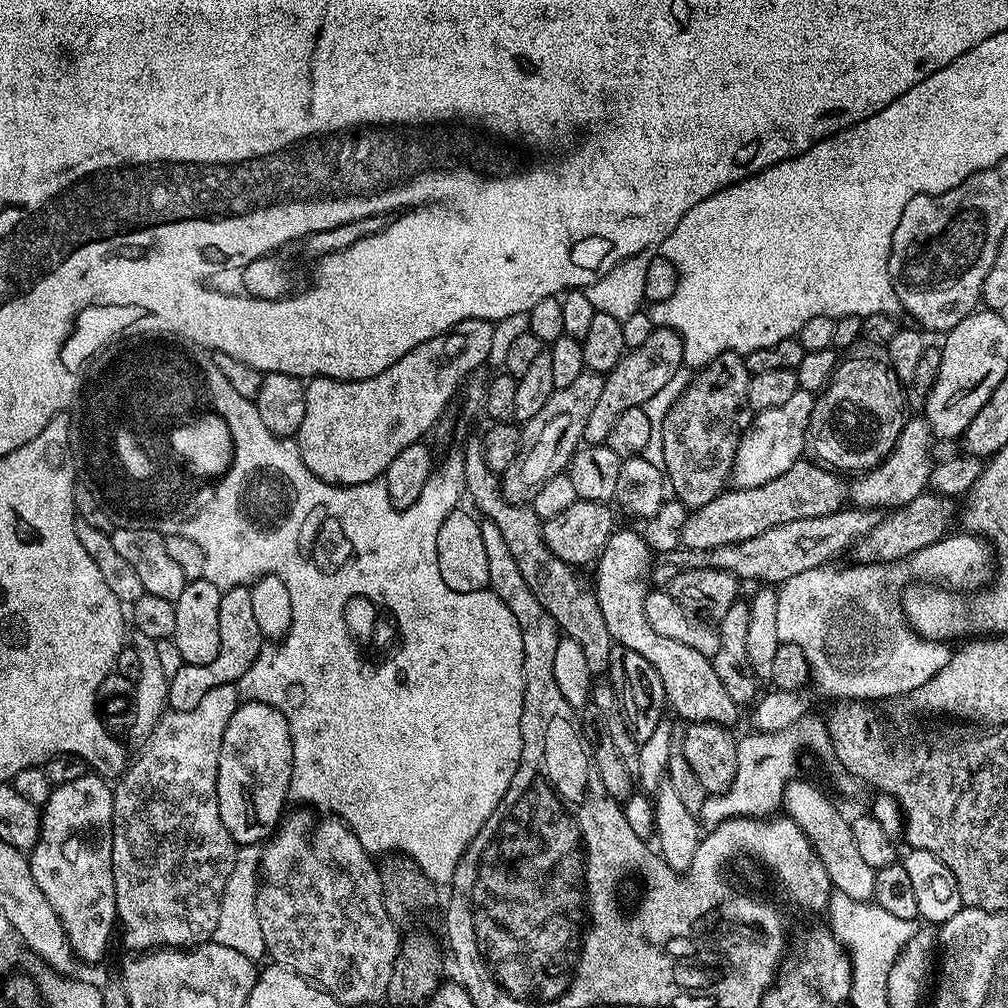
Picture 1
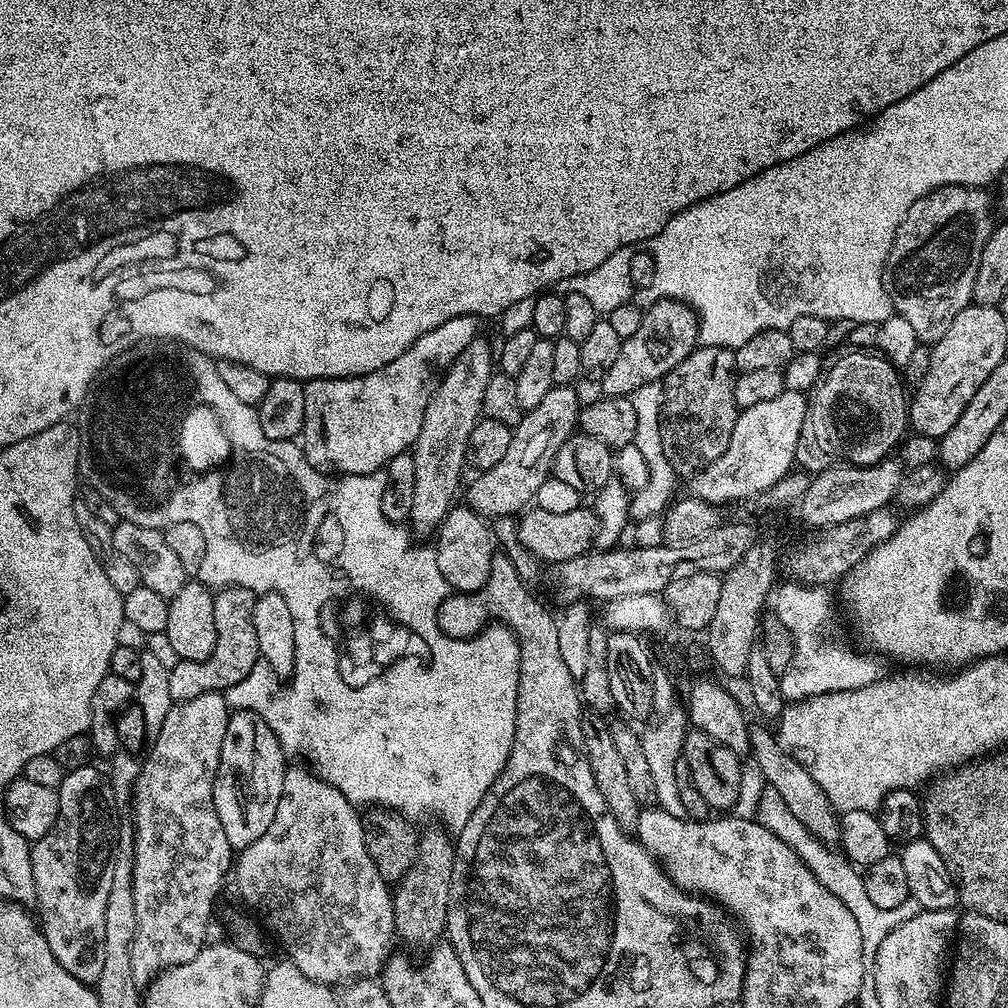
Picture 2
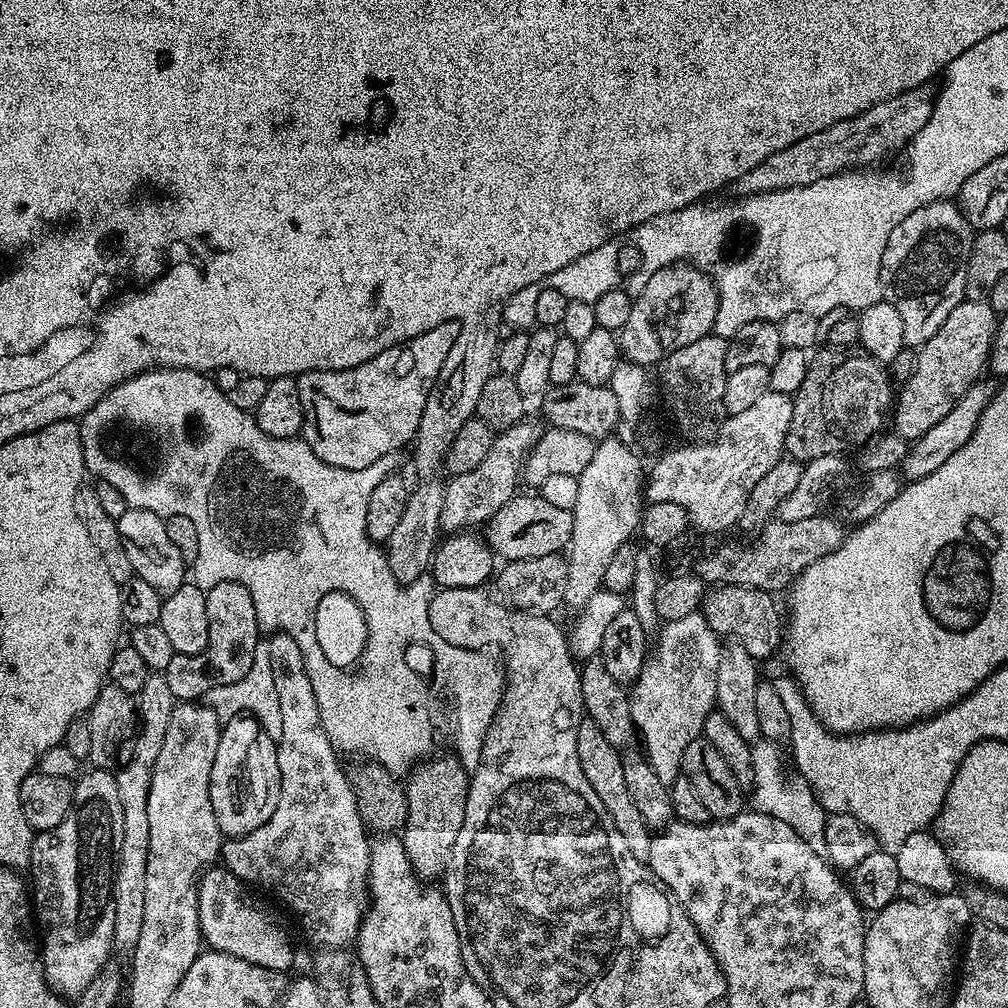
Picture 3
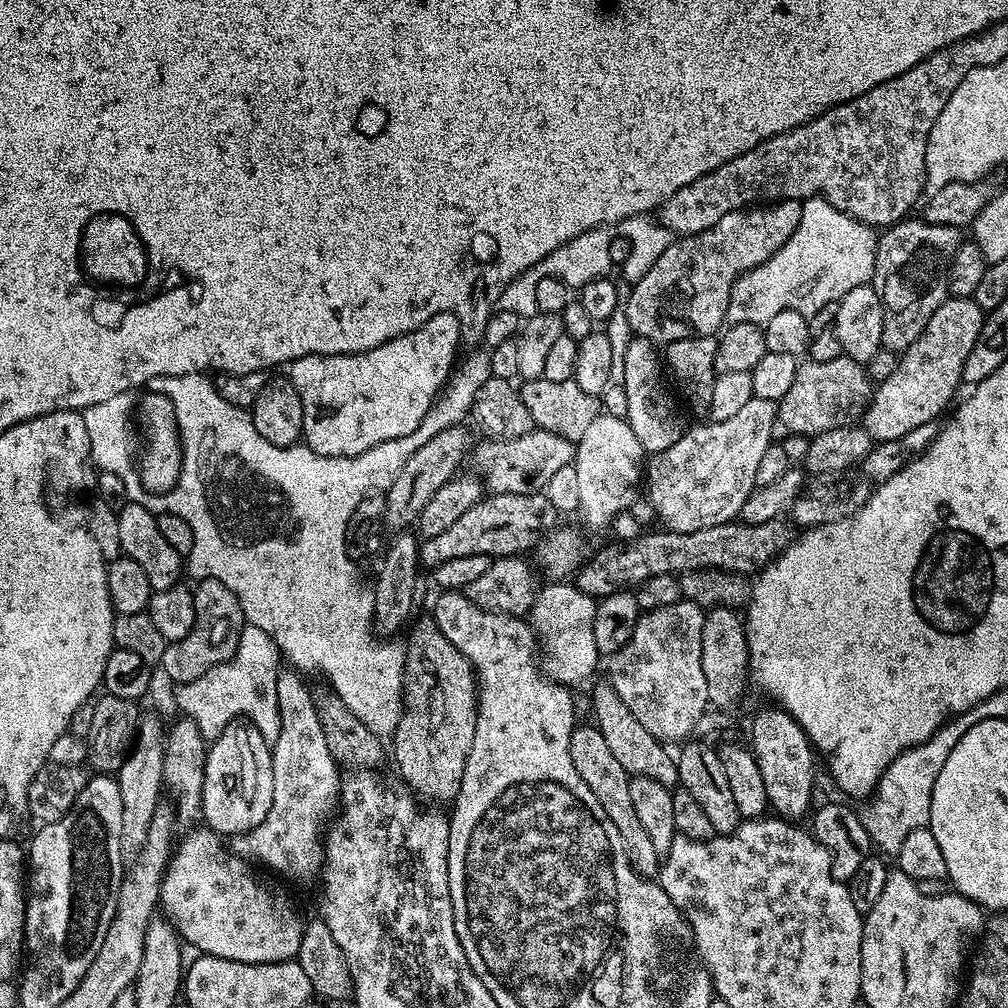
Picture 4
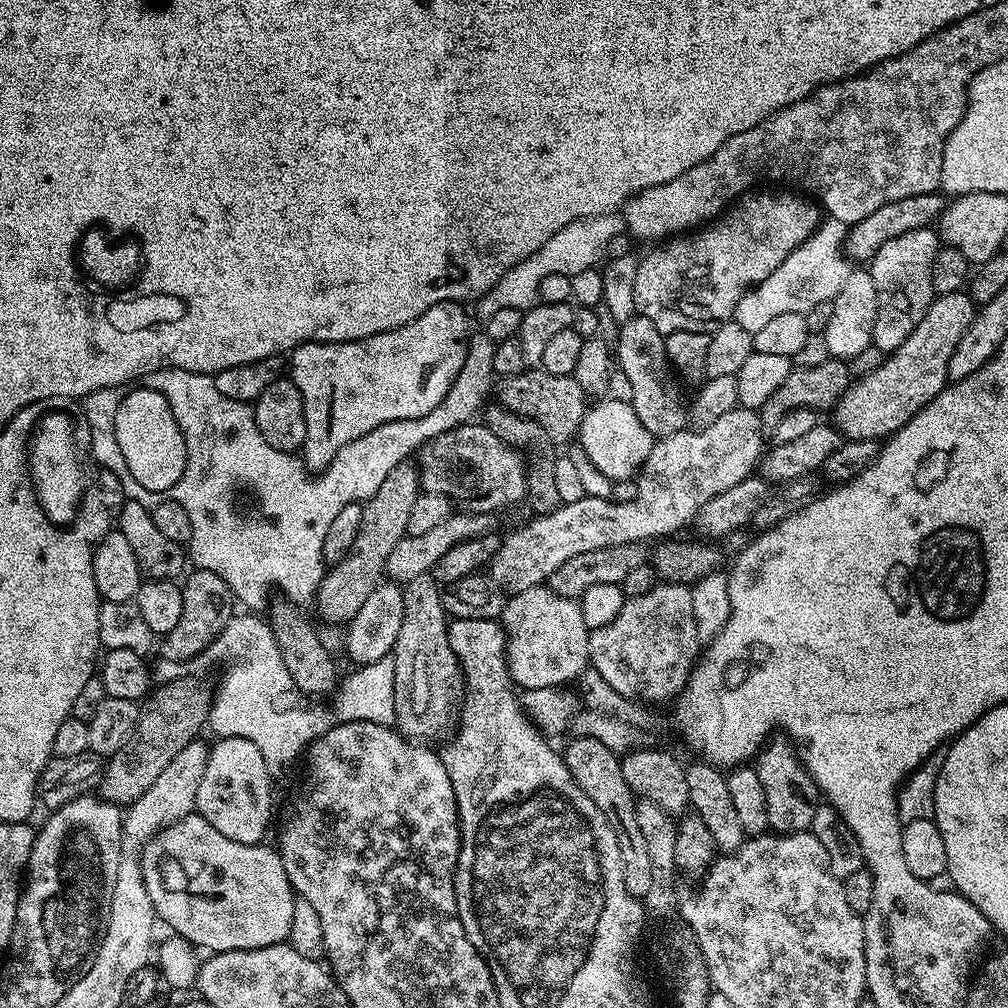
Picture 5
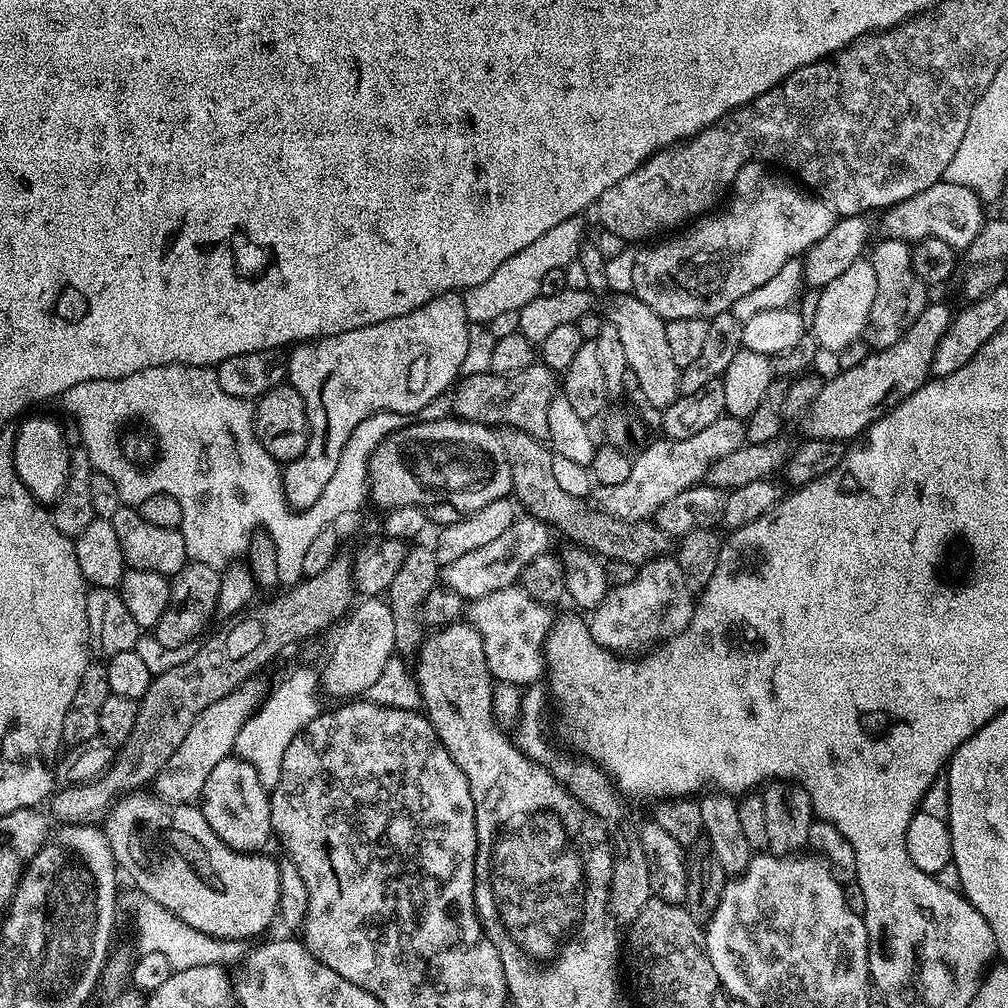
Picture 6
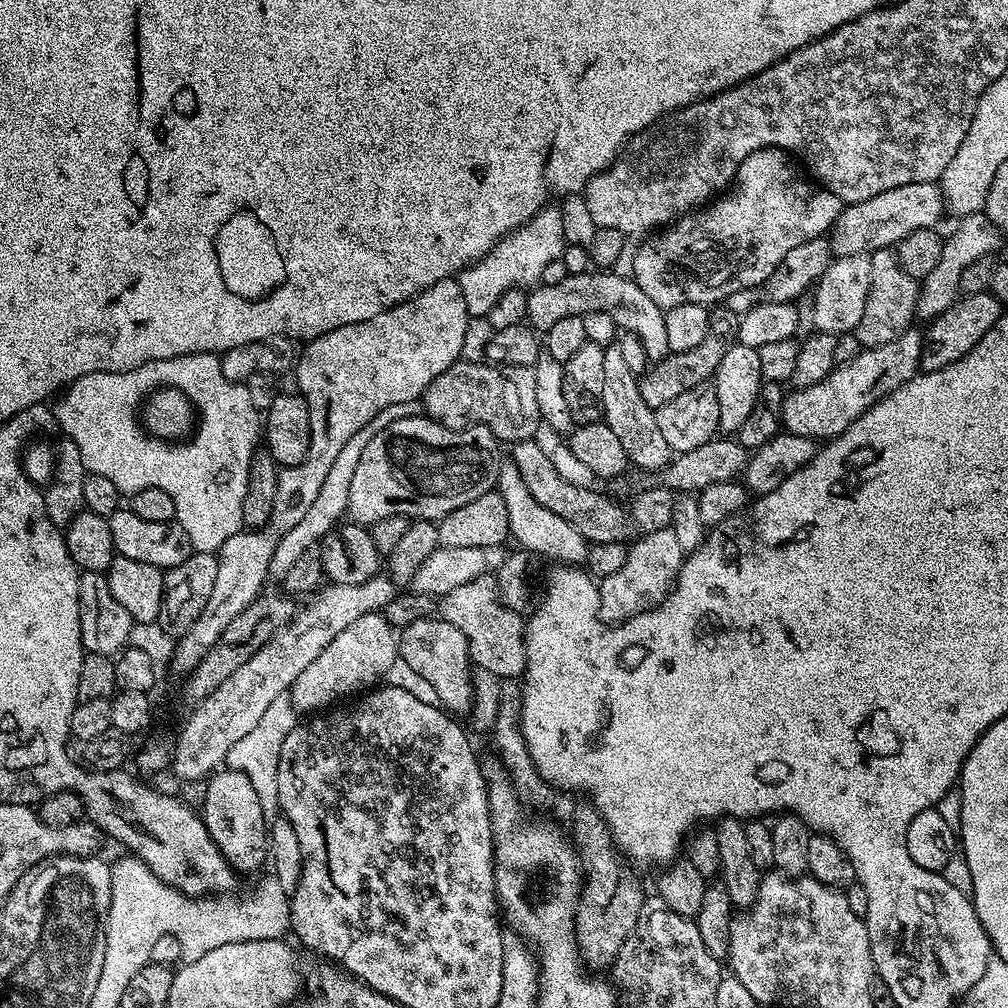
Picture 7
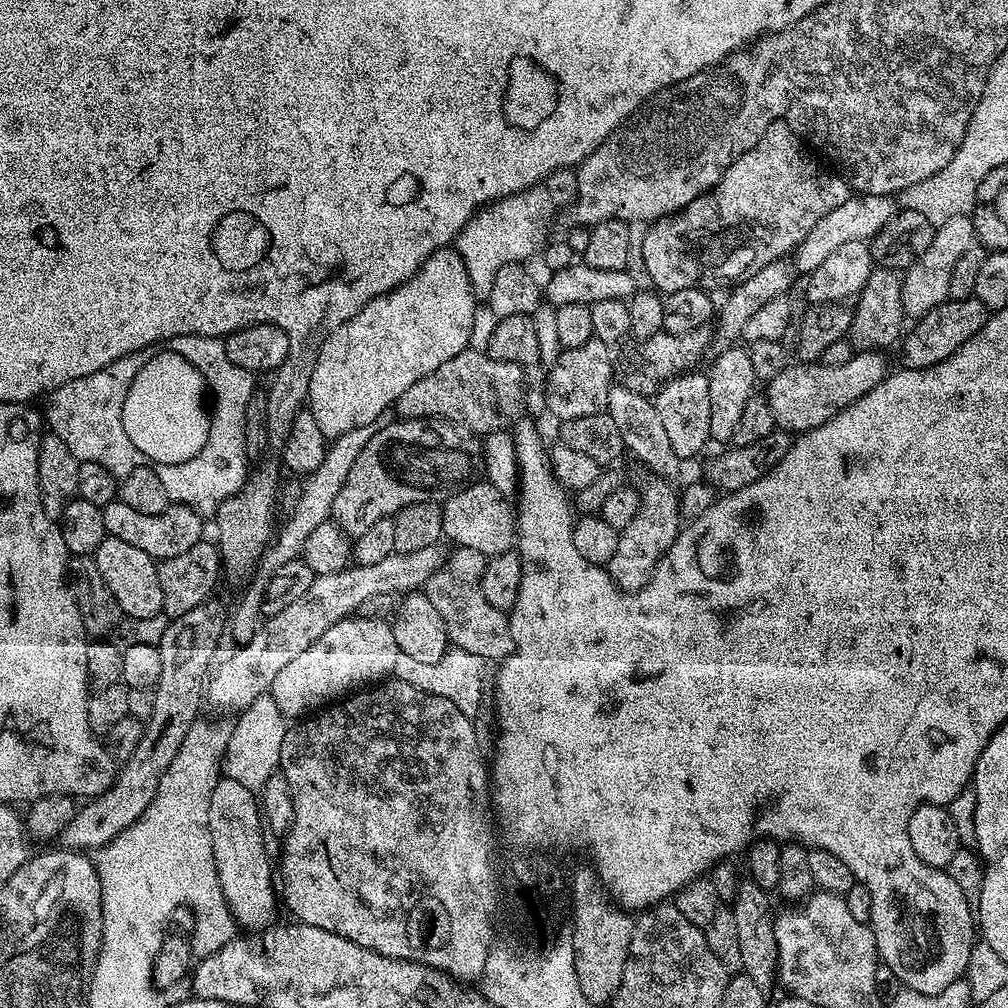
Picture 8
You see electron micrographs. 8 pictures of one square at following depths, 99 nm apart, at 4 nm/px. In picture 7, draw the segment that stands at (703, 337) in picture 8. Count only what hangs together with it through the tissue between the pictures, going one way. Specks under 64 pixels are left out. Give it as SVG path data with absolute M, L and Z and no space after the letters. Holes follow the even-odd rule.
M727 306L713 307L711 313L712 325L706 334L706 342L694 346L694 350L673 352L665 356L663 360L653 363L639 377L642 402L646 402L646 406L653 410L666 406L666 402L678 398L678 394L686 394L686 390L699 384L707 384L715 377L718 362L722 362L722 354L726 354L728 347L737 339L740 316Z

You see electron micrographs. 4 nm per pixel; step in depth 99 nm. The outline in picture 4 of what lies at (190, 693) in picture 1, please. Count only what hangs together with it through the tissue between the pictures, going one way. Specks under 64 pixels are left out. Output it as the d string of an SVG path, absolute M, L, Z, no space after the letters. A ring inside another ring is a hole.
M201 580L195 585L192 593L194 598L194 626L190 634L181 640L165 643L164 653L159 667L164 668L166 675L172 679L173 685L194 682L194 678L202 678L211 668L224 664L236 653L240 635L245 626L244 606L220 580Z

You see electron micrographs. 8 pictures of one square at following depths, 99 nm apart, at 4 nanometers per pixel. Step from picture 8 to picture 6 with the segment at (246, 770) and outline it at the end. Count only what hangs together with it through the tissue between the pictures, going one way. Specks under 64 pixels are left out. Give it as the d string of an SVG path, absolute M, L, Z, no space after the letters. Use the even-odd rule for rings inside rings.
M296 668L285 680L280 680L273 686L272 693L261 699L256 710L238 730L235 755L250 762L250 766L258 770L258 782L262 782L264 788L270 790L278 786L278 778L282 774L282 754L286 754L286 746L294 742L298 733L314 717L320 715L320 696L322 697L322 685L317 673L312 673L308 668Z

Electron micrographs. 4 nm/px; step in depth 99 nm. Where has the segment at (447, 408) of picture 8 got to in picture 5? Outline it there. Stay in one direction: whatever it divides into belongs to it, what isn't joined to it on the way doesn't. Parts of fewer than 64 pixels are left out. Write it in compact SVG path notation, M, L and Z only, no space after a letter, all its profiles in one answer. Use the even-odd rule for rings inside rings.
M525 370L516 376L503 377L499 384L494 396L503 408L509 408L516 414L538 422L541 433L545 437L549 436L556 444L571 445L577 439L586 411L586 397L582 386L578 386L575 375L563 376L546 374L542 370Z

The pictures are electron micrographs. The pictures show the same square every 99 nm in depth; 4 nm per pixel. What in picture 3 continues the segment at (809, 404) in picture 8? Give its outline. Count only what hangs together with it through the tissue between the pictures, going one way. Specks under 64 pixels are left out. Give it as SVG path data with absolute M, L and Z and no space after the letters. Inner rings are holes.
M964 299L942 322L938 334L918 349L914 374L902 385L890 417L894 432L913 442L923 437L948 414L970 386L985 375L992 340L996 336L998 313L987 300Z

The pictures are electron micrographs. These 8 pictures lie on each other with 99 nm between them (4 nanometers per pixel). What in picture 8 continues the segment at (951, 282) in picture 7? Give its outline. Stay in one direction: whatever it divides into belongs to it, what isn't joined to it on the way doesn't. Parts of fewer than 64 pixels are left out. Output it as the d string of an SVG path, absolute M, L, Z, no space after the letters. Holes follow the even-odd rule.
M971 215L955 216L950 222L942 222L937 228L930 246L922 255L917 256L914 263L902 276L902 306L908 318L919 318L930 314L930 310L949 299L950 274L958 263L958 258L966 254L977 243L976 228L972 224Z

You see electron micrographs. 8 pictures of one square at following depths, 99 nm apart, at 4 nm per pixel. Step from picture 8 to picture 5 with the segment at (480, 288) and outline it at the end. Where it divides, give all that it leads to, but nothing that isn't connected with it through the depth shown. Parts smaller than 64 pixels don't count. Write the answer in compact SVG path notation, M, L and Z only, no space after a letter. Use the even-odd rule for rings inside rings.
M615 215L592 216L592 224L588 224L588 236L584 236L584 252L588 252L588 256L584 256L584 260L580 260L580 252L576 252L576 248L580 248L580 240L576 240L576 228L580 228L580 223L576 220L570 222L570 226L562 226L562 230L558 230L558 234L554 234L554 238L548 239L546 246L542 246L542 250L534 250L534 254L530 254L530 258L526 258L518 266L514 266L509 272L502 274L502 278L498 278L495 286L485 296L481 296L475 305L477 314L481 316L480 320L485 322L492 315L497 314L498 310L505 310L506 307L521 310L531 308L538 300L536 295L538 282L542 282L542 278L552 274L552 268L560 268L560 274L564 274L564 268L568 268L568 276L572 277L572 268L586 271L599 265L606 256L604 242L612 236L619 235L620 232L620 224Z

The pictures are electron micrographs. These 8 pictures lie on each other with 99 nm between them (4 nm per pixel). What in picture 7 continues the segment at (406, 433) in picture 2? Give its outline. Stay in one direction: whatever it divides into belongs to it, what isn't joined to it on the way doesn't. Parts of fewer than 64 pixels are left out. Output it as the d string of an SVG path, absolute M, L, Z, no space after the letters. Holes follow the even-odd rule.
M453 278L422 290L414 298L382 314L374 314L374 318L366 322L347 324L338 330L330 330L303 345L294 365L294 377L296 376L297 384L295 387L299 395L303 396L310 414L310 450L306 450L306 458L302 458L302 462L279 469L273 512L268 524L262 529L262 535L266 539L271 542L280 540L285 532L298 526L298 522L301 522L306 514L310 514L311 506L328 483L330 468L339 456L343 456L342 446L345 446L358 430L388 406L420 400L426 386L430 386L430 382L434 382L434 378L438 378L442 370L461 359L460 351L468 319L469 314L466 301L462 299L459 279Z

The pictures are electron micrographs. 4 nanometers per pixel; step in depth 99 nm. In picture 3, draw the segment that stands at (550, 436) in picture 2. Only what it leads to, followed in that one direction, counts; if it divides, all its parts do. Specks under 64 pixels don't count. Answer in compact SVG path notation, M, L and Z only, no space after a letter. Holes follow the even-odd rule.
M531 418L519 420L514 426L503 429L493 439L490 454L478 462L474 470L466 470L466 474L452 476L445 483L442 498L442 514L440 526L445 533L455 534L465 530L475 529L475 524L485 525L506 502L510 502L522 484L522 469L528 453L535 448L542 431L541 425L535 424Z

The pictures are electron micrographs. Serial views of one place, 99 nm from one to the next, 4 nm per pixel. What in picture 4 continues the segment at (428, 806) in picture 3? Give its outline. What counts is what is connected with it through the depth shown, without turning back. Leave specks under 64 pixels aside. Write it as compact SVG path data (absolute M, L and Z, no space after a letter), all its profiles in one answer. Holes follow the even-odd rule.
M431 615L411 625L412 633L406 639L406 668L404 673L404 713L395 732L390 737L390 756L396 759L396 768L400 771L399 779L417 797L425 796L428 800L456 799L462 770L466 766L466 758L470 754L470 746L474 742L474 726L476 725L476 705L478 703L478 685L476 675L472 671L472 663L461 654L442 634L442 630Z

